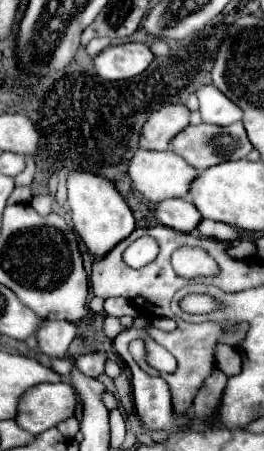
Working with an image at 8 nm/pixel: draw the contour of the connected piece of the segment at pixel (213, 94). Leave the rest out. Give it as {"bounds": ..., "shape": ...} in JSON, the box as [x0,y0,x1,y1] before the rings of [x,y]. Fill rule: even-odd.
{"bounds":[197,84,243,126],"shape":[[[213,84],[199,88],[197,98],[201,106],[201,118],[207,124],[229,126],[243,118],[243,110],[229,98],[225,98],[225,94],[221,94]]]}

